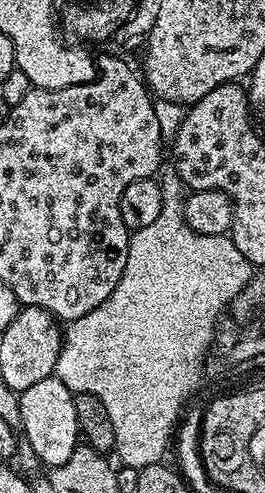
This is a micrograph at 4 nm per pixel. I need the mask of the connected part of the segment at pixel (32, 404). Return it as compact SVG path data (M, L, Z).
M55 375L39 380L38 383L18 393L22 411L22 437L38 455L41 466L55 467L66 463L74 455L82 436L75 410L76 394Z

